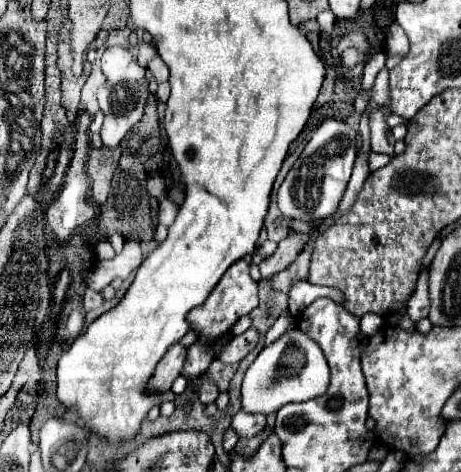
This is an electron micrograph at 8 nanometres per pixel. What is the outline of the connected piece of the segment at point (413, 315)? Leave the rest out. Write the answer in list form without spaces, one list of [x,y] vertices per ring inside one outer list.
[[[429,267],[419,273],[415,293],[409,299],[407,315],[413,323],[425,319],[429,314],[429,293],[428,293]]]

